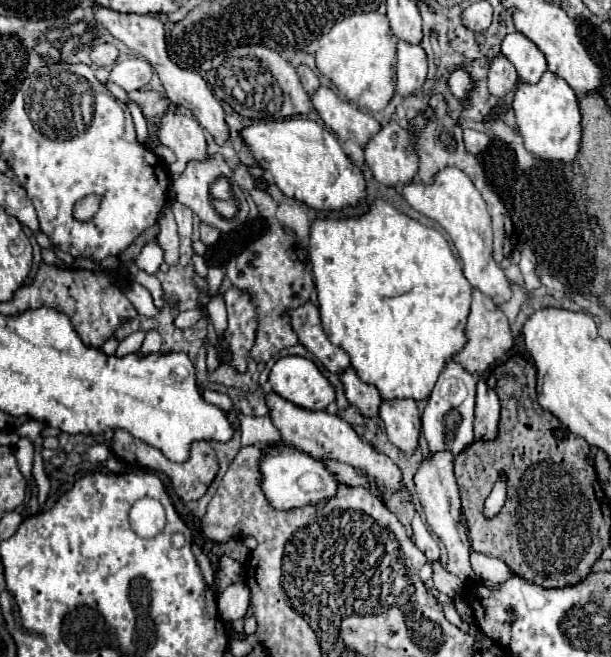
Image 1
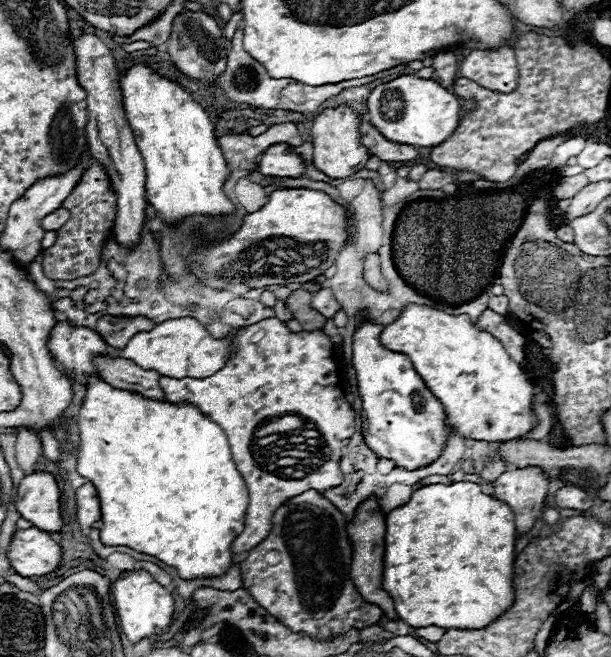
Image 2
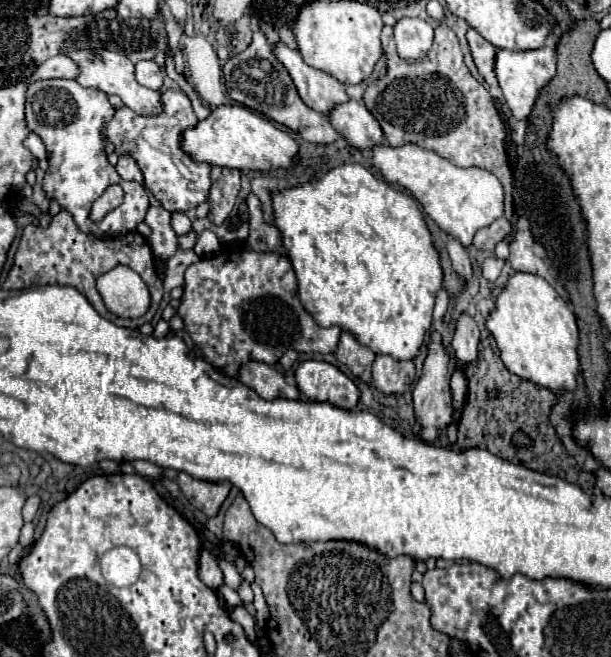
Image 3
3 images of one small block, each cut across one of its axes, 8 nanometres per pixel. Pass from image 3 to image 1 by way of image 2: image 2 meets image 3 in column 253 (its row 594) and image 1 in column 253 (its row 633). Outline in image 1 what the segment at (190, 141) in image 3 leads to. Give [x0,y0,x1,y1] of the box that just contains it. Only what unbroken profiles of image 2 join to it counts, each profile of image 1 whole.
[240,118,366,210]

